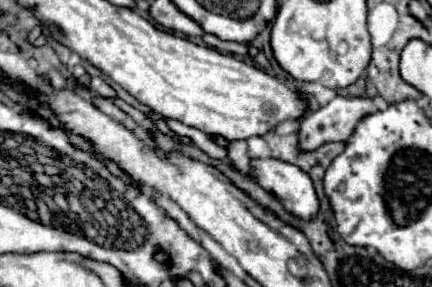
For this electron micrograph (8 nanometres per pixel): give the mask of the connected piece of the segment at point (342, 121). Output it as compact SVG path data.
M367 95L361 97L341 97L323 105L321 109L307 113L299 129L299 149L313 151L323 143L341 141L345 143L355 131L357 123L365 117L379 111L375 101Z

